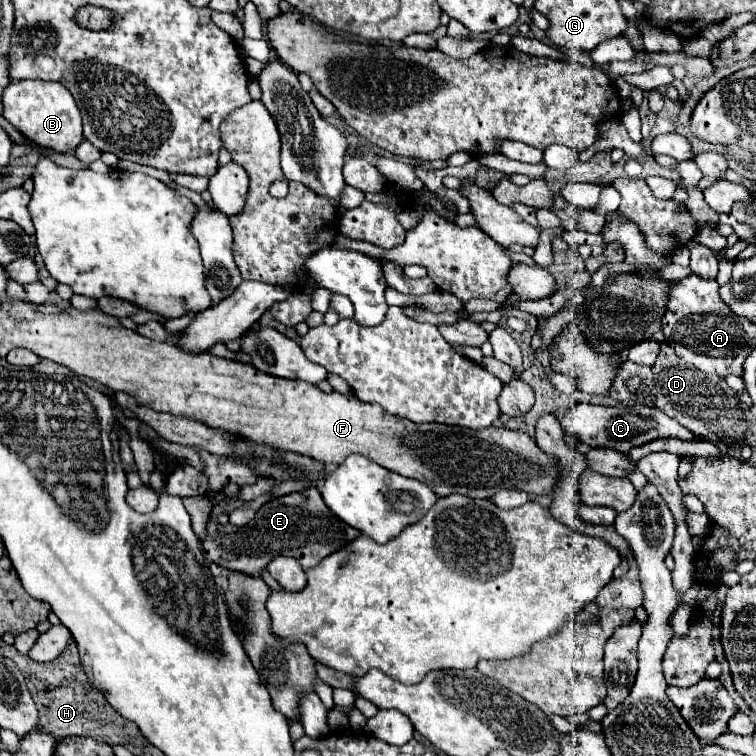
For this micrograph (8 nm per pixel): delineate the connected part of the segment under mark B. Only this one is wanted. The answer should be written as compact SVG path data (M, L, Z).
M12 81L2 93L4 117L34 145L58 153L74 151L82 137L82 119L74 97L62 83L52 81Z

